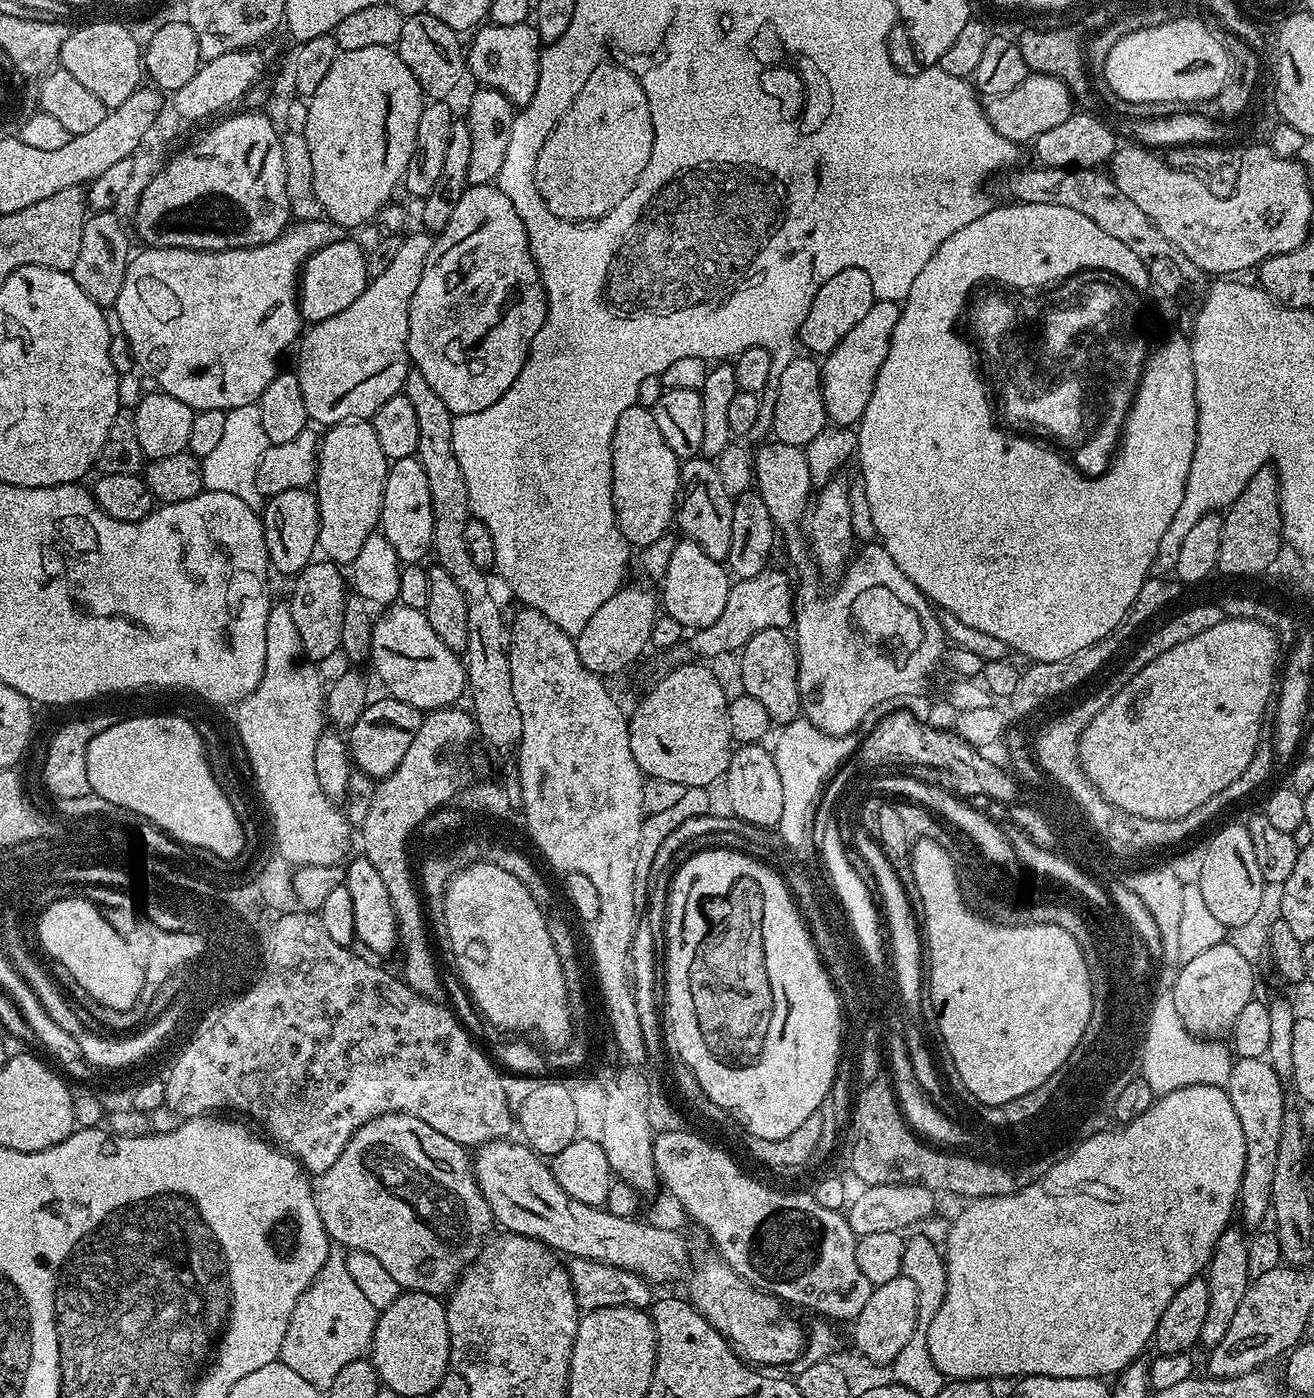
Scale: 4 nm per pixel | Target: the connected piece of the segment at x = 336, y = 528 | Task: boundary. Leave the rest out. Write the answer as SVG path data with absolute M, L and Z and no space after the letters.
M350 420L347 424L333 424L327 429L328 432L318 444L318 459L316 462L316 479L314 481L314 491L316 493L316 501L318 502L318 510L320 511L320 543L319 551L323 553L327 559L331 560L337 566L351 566L354 558L358 558L358 550L362 550L362 546L366 542L366 538L370 538L370 534L377 531L380 522L380 511L382 510L382 494L384 493L384 483L386 482L386 474L388 473L388 465L390 463L388 455L382 450L382 446L378 446L378 434L372 428L371 423L363 420Z

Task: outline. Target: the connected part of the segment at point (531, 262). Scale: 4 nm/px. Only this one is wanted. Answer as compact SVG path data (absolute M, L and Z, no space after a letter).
M495 183L465 187L462 198L458 198L458 206L454 206L454 214L450 214L450 222L444 227L443 232L435 237L430 254L426 258L426 270L422 270L422 282L418 282L418 290L408 307L408 358L411 367L420 372L422 378L426 378L426 382L430 382L430 390L434 390L434 394L438 394L438 398L446 402L453 417L486 410L486 406L494 406L494 402L498 402L498 398L502 398L502 394L510 390L514 378L518 378L522 366L528 360L530 342L534 342L534 334L538 334L546 318L547 309L548 302L544 298L540 271L536 259L532 256L528 235L522 226L522 218L518 218L510 198L506 198L506 194L502 194L502 190L497 188Z

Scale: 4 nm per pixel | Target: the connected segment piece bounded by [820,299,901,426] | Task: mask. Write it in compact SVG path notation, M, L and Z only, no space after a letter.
M876 299L870 306L870 314L866 314L866 318L862 318L862 322L858 322L858 326L854 326L854 330L850 330L850 334L846 334L846 338L842 338L842 342L838 342L838 346L823 357L820 377L824 387L824 405L833 425L859 425L866 402L870 402L870 394L874 394L878 370L882 370L882 362L886 362L900 310L901 305L895 300Z

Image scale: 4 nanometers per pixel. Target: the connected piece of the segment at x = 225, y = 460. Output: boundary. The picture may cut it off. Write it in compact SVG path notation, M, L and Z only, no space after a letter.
M259 403L229 408L226 411L226 426L218 446L210 454L202 457L204 469L202 478L204 487L209 492L234 494L234 498L242 498L246 506L259 509L266 497L258 490L258 462L262 462L262 454L266 454L269 442L266 430L262 426L262 410Z

